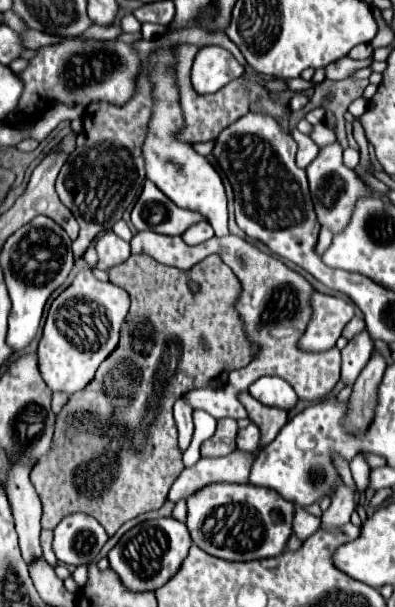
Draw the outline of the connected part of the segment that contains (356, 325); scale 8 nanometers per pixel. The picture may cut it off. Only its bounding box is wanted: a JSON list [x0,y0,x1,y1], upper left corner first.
[343,317,365,339]

